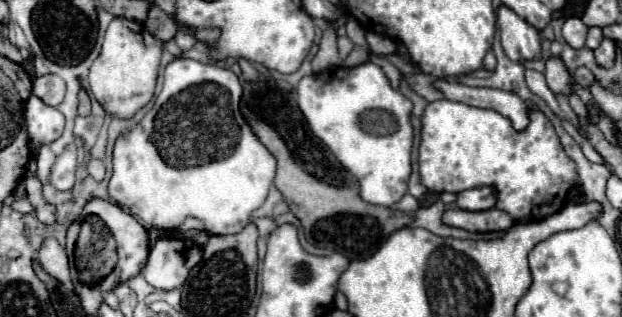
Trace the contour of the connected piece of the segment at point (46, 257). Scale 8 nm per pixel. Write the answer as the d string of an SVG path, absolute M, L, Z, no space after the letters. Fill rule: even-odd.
M49 237L49 239L43 241L43 245L41 245L39 253L37 253L37 261L57 281L61 281L61 283L71 281L71 275L69 275L69 259L67 259L67 253L59 245L57 239Z

